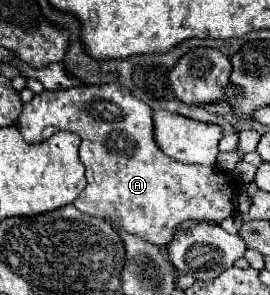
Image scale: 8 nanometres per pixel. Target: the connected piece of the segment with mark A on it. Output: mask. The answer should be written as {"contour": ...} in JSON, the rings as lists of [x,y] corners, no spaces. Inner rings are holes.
{"contour":[[[118,83],[80,85],[80,87],[64,89],[64,91],[44,89],[42,93],[34,95],[30,103],[24,105],[16,127],[20,129],[22,137],[30,143],[40,143],[48,139],[50,135],[54,135],[56,131],[78,133],[82,137],[80,161],[86,167],[88,185],[76,197],[74,207],[92,217],[110,221],[128,233],[138,233],[138,237],[144,237],[144,241],[152,241],[154,245],[170,243],[174,229],[188,219],[222,223],[224,219],[232,217],[236,211],[234,201],[232,201],[232,191],[240,189],[240,181],[236,181],[232,173],[220,171],[218,167],[184,165],[168,157],[166,153],[160,153],[156,147],[156,139],[154,139],[152,109],[144,101],[132,97],[132,93],[128,93],[128,89],[120,87]]]}

